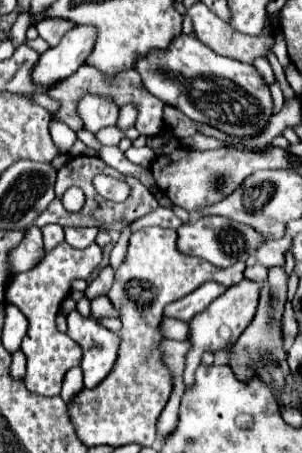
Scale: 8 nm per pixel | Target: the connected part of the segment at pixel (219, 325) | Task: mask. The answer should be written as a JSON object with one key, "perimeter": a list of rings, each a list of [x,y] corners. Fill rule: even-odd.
{"perimeter":[[[242,279],[242,283],[232,285],[224,295],[220,295],[214,303],[210,303],[202,313],[198,313],[192,321],[190,321],[190,355],[186,357],[186,369],[184,369],[184,387],[192,387],[194,385],[194,371],[200,365],[200,357],[204,351],[224,351],[230,347],[230,343],[234,343],[234,339],[238,339],[238,335],[242,335],[242,331],[250,325],[254,311],[258,307],[258,283]]]}

